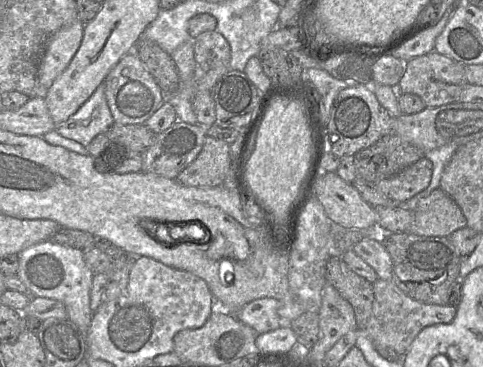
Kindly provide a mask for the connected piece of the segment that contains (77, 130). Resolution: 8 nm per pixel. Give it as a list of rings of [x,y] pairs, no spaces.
[[[103,81],[89,99],[66,121],[58,124],[55,130],[63,137],[87,147],[97,135],[106,133],[114,123]]]

